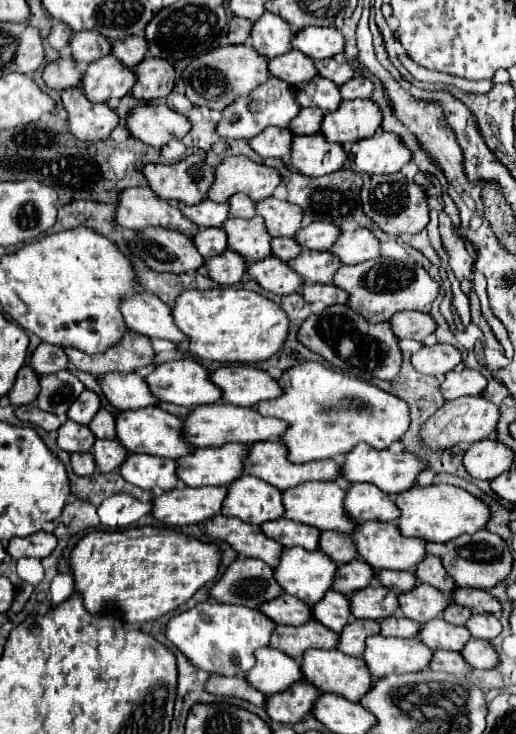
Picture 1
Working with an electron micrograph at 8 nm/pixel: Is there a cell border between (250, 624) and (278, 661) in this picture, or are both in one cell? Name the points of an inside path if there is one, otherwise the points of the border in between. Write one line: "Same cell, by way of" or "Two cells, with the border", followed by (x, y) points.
Two cells, with the border (244, 677), (244, 675), (247, 672), (249, 672), (249, 670), (252, 670), (253, 666), (255, 666), (256, 664), (256, 651), (259, 648), (269, 645)

